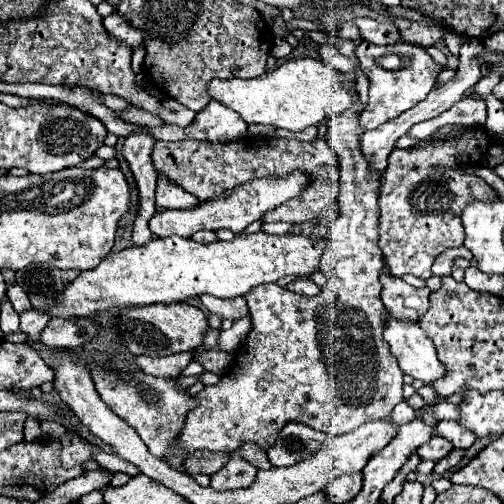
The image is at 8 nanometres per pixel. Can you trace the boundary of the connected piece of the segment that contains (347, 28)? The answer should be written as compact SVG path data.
M341 22L339 37L349 40L361 40L361 34L353 22Z

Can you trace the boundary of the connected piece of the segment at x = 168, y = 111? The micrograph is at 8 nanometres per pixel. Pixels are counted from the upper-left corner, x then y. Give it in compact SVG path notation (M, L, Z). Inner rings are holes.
M167 98L161 102L163 110L159 114L159 118L167 124L177 124L177 126L189 126L195 120L195 112L187 110L183 104L179 104L173 98Z

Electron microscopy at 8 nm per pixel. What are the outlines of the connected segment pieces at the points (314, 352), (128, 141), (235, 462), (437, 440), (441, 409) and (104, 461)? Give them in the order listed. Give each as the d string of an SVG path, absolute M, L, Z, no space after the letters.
M357 100L353 108L349 108L347 112L341 112L339 116L333 116L329 120L329 130L327 130L327 142L331 144L337 160L339 160L339 170L341 170L341 186L339 186L339 218L335 220L333 224L333 230L331 230L331 246L327 248L331 260L329 260L329 266L323 268L325 274L329 276L329 284L325 288L321 288L321 292L315 296L315 298L307 298L307 296L301 296L301 294L293 294L289 292L287 288L281 288L277 284L263 284L259 288L253 288L251 292L247 292L247 304L249 304L249 312L251 312L251 318L253 318L253 328L247 336L247 340L243 342L243 346L235 352L235 366L223 374L221 382L217 386L205 386L203 392L199 392L195 398L199 400L199 408L191 410L187 414L187 422L185 422L185 428L181 430L179 434L179 446L183 446L187 452L191 450L210 450L210 451L225 451L233 452L237 450L241 444L245 442L255 442L259 448L267 450L275 444L279 432L283 430L285 424L289 422L301 422L301 424L307 424L315 430L321 430L329 436L341 436L345 432L351 432L355 430L357 426L365 424L365 422L373 422L373 420L385 420L391 416L393 408L403 400L403 370L395 364L395 358L391 356L389 348L387 348L387 342L383 340L383 302L381 302L381 284L379 284L379 272L385 264L383 260L383 254L379 250L379 204L377 204L377 198L379 198L379 188L381 188L381 174L373 172L371 166L367 164L363 152L361 152L361 136L365 132L365 128L359 124L359 114L363 112L363 104Z
M139 128L139 132L127 136L123 144L123 156L127 158L139 188L139 214L133 226L135 246L143 246L151 240L149 220L155 214L155 180L157 180L157 172L151 160L153 146L155 138L149 136L145 128Z
M233 454L231 460L215 474L211 474L211 488L213 490L239 490L253 484L257 476L257 468L251 466L247 460Z
M433 436L427 444L423 444L417 452L423 460L433 460L439 462L441 458L445 458L449 452L453 450L453 444L449 440L445 440L443 436Z
M443 402L443 404L437 404L435 406L437 410L437 418L439 420L457 420L459 418L459 408L455 404L449 404L449 402Z
M97 446L93 448L93 454L95 454L95 460L99 462L99 466L107 468L111 472L125 472L129 476L135 476L139 472L139 468L135 468L135 464L131 464L131 462L127 462L127 460L115 456L115 454L107 454Z

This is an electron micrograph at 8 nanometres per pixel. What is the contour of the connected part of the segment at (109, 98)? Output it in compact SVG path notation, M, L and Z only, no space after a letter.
M103 94L101 98L103 98L105 106L109 106L109 108L111 108L111 110L115 110L115 112L123 112L123 110L127 110L127 108L131 106L131 104L129 104L127 100L123 100L121 96L113 94Z

